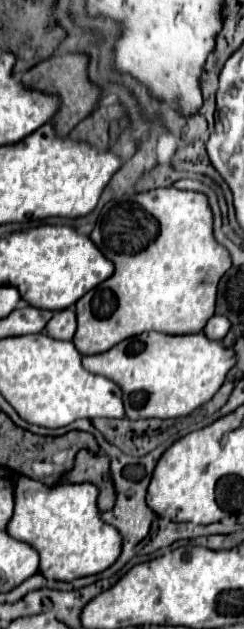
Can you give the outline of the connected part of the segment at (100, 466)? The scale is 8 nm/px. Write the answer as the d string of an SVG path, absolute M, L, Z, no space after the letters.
M82 449L76 455L76 465L74 469L62 477L60 483L94 483L100 489L100 499L98 499L98 507L100 511L110 511L114 507L116 501L116 489L114 489L114 481L110 475L110 459L104 453L90 453L86 449Z

